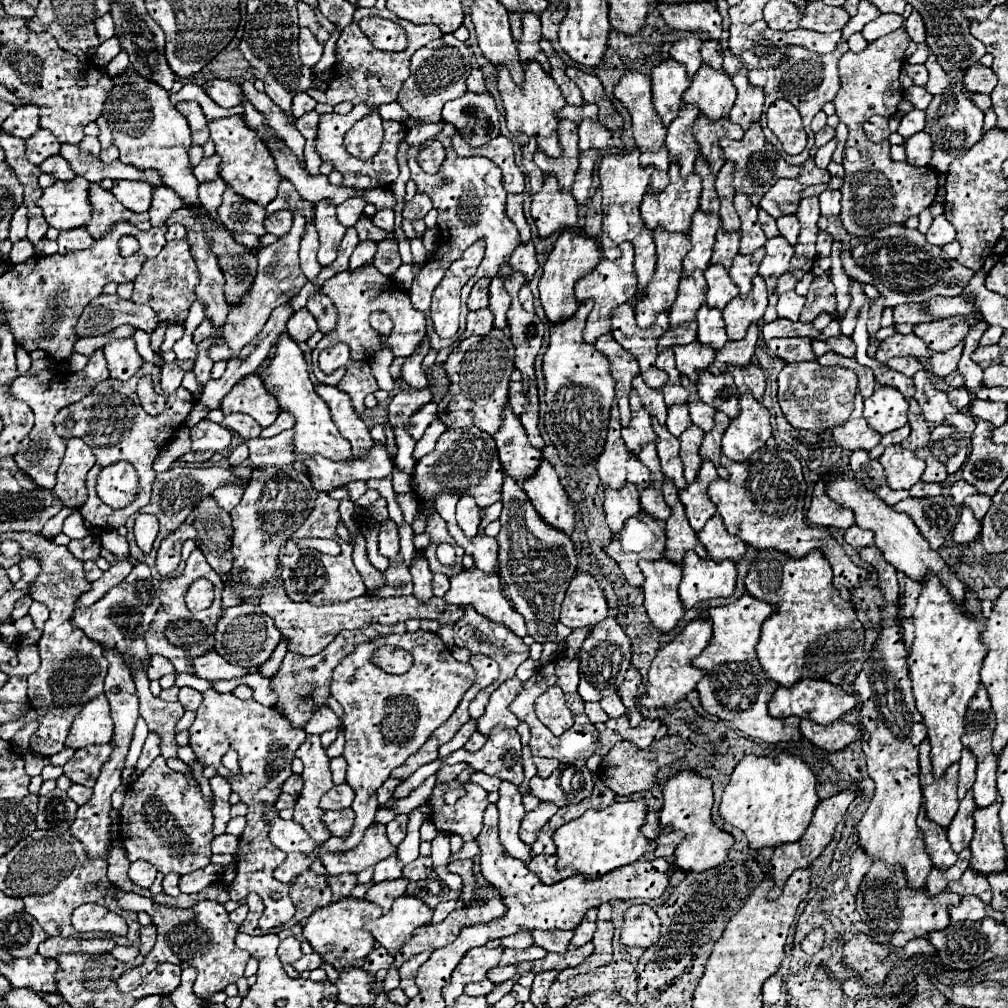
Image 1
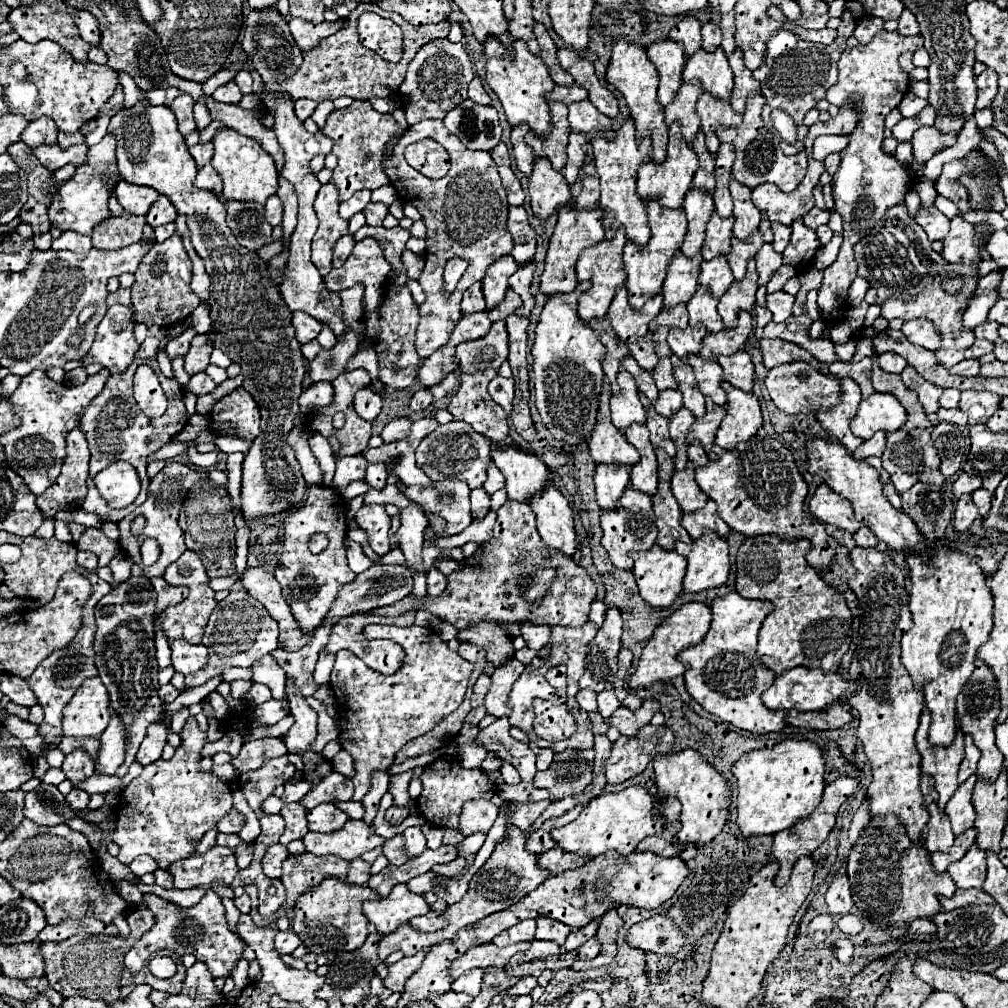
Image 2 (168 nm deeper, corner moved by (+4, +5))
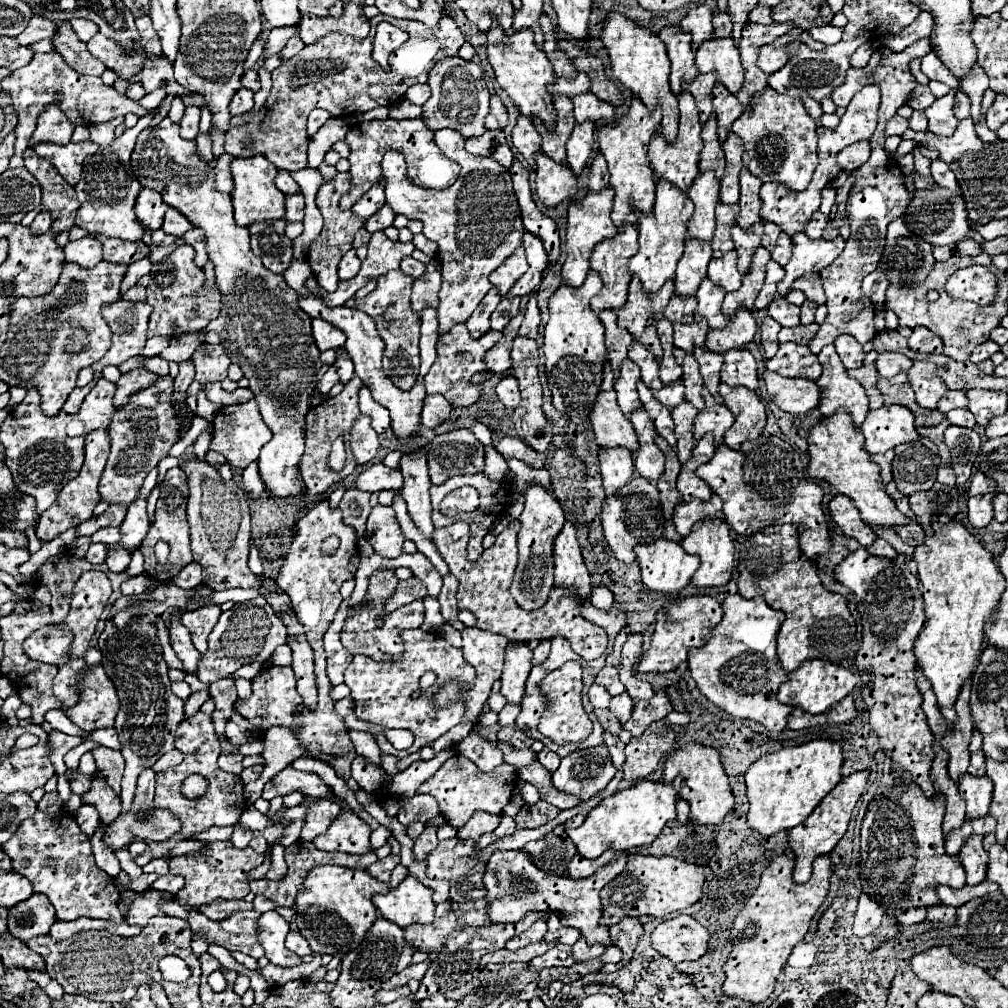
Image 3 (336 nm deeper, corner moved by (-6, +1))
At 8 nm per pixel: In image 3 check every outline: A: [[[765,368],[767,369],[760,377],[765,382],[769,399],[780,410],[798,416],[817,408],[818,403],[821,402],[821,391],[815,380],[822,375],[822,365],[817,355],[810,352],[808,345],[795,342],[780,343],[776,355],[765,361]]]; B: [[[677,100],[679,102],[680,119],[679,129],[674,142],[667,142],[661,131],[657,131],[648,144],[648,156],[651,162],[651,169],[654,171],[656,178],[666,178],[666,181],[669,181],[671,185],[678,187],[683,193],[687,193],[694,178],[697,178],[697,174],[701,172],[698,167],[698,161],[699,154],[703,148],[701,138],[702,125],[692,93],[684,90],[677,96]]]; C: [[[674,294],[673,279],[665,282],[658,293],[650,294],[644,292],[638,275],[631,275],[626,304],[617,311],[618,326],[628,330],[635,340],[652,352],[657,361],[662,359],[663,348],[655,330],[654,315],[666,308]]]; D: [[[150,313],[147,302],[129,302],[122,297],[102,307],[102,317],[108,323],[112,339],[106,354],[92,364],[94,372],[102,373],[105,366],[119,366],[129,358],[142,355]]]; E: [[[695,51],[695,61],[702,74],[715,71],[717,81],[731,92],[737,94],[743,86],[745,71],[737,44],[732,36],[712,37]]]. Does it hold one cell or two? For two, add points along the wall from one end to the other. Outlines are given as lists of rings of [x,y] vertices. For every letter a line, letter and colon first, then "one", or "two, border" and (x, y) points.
A: two, border (767, 369), (785, 377), (808, 377), (814, 380)
B: one
C: one
D: one
E: one

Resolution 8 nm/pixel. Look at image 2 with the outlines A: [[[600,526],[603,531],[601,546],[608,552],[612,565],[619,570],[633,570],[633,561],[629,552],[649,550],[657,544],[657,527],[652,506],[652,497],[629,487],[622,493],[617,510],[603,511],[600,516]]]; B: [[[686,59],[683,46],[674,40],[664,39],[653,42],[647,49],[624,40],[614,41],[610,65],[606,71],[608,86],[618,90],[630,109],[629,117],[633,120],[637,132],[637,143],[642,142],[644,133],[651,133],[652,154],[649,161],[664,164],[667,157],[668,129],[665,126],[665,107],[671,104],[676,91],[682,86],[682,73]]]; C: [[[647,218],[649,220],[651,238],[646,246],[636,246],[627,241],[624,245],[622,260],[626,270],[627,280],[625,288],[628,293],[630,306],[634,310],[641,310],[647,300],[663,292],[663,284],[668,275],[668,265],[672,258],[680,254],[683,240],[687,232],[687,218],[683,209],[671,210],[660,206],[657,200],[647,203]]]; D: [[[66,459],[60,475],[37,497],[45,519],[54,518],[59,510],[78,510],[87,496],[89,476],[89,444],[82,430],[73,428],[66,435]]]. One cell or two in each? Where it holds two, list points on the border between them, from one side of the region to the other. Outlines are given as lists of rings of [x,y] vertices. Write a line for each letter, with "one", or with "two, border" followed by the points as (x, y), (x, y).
A: one
B: two, border (646, 49), (645, 53), (655, 67), (658, 76), (656, 98), (664, 107)
C: one
D: one

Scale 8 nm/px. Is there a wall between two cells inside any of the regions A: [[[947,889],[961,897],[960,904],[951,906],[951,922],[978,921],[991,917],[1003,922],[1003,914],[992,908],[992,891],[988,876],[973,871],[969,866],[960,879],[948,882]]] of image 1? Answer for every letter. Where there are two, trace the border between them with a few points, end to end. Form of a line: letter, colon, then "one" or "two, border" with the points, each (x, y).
A: two, border (961, 898), (964, 895), (976, 894), (984, 902), (990, 904)

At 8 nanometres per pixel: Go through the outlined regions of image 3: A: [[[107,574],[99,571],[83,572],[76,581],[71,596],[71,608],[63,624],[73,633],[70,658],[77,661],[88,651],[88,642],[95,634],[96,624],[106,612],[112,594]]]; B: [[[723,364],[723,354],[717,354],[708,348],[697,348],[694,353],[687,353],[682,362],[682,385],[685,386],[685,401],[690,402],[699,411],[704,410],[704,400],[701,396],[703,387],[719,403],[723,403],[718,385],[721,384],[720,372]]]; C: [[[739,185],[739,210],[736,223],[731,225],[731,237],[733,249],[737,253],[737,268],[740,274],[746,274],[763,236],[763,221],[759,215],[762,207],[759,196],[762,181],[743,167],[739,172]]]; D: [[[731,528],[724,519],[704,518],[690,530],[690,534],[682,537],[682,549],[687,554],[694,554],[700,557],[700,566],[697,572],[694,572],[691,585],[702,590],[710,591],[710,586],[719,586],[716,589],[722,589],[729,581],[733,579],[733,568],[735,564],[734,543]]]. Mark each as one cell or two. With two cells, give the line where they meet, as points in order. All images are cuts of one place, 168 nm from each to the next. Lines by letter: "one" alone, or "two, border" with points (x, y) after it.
A: one
B: two, border (693, 353), (698, 370), (704, 386)
C: two, border (760, 221), (755, 221), (746, 229), (736, 223)
D: one

